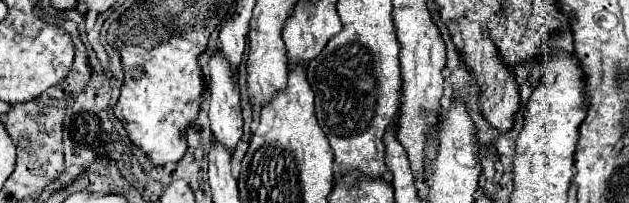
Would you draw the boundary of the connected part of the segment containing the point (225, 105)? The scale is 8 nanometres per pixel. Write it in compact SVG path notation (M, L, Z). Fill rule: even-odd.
M220 47L212 53L208 61L208 89L210 89L210 123L214 137L234 153L236 143L242 137L242 113L240 113L240 93L232 79L232 69L228 59L222 55Z

